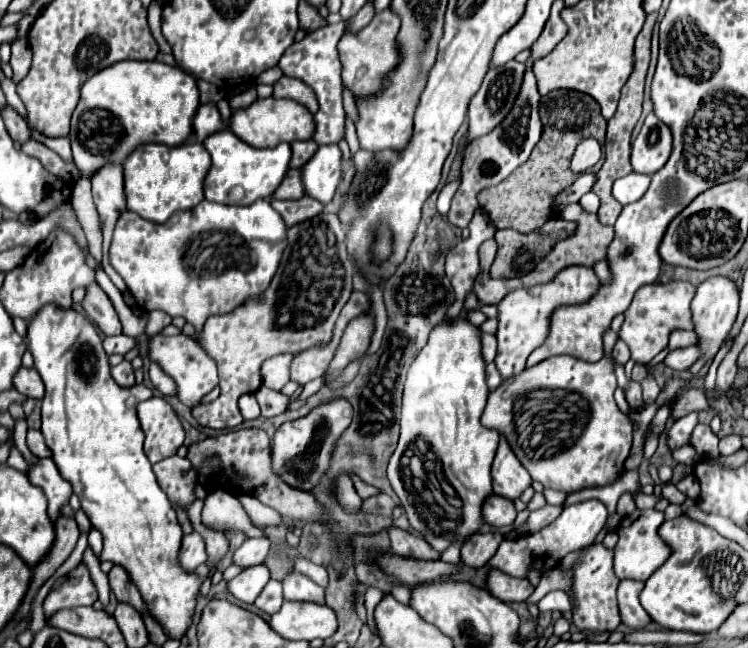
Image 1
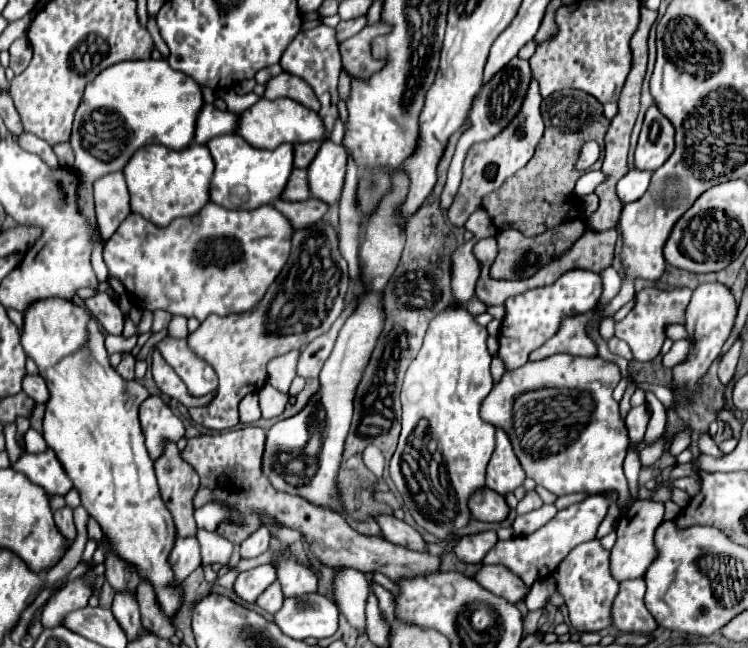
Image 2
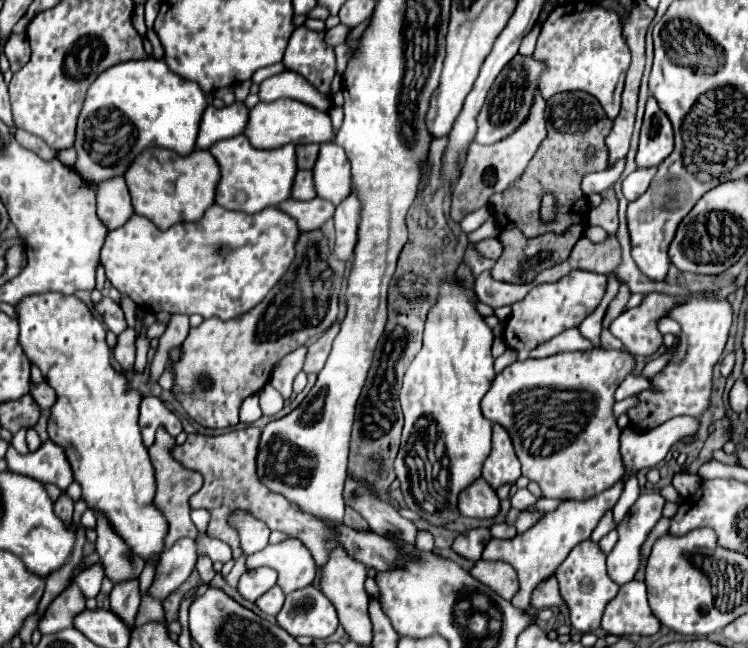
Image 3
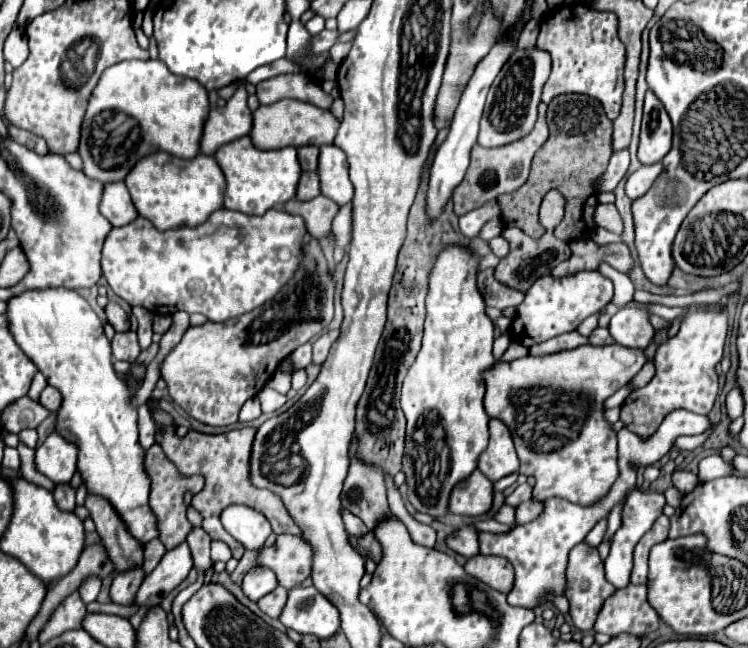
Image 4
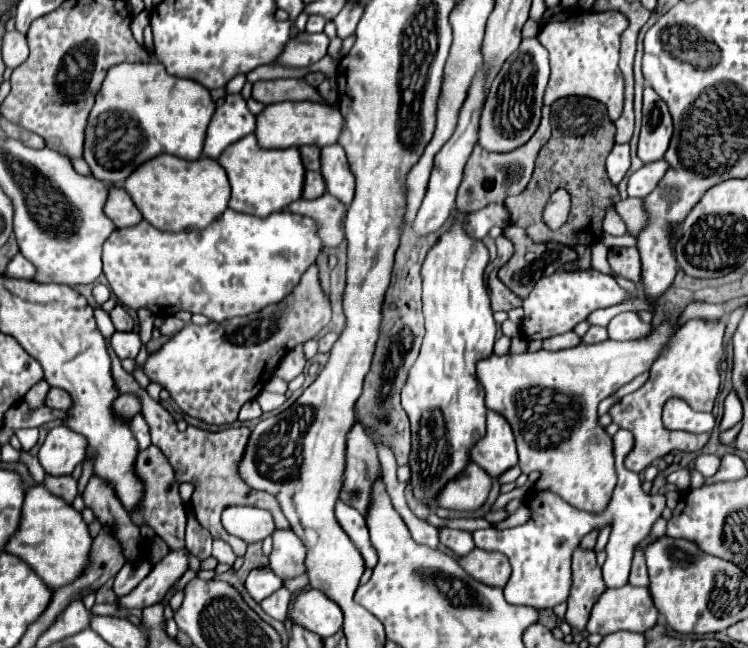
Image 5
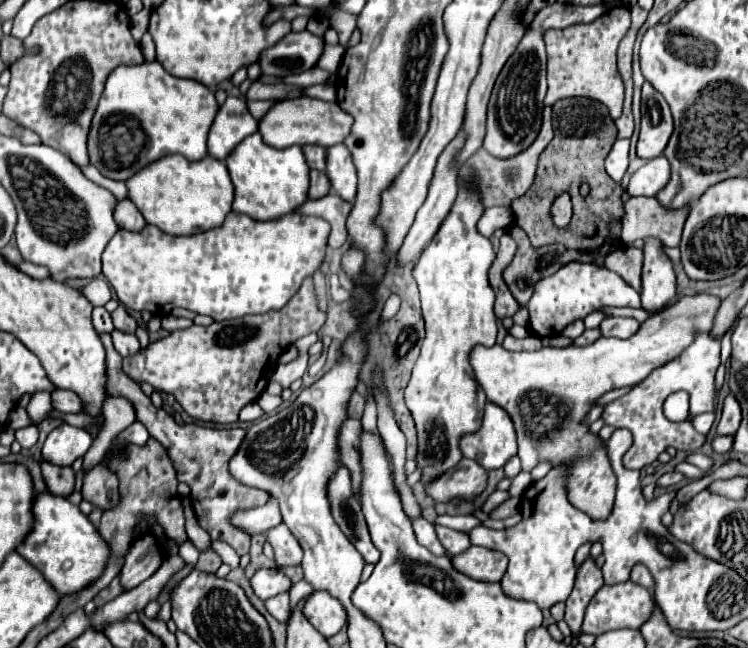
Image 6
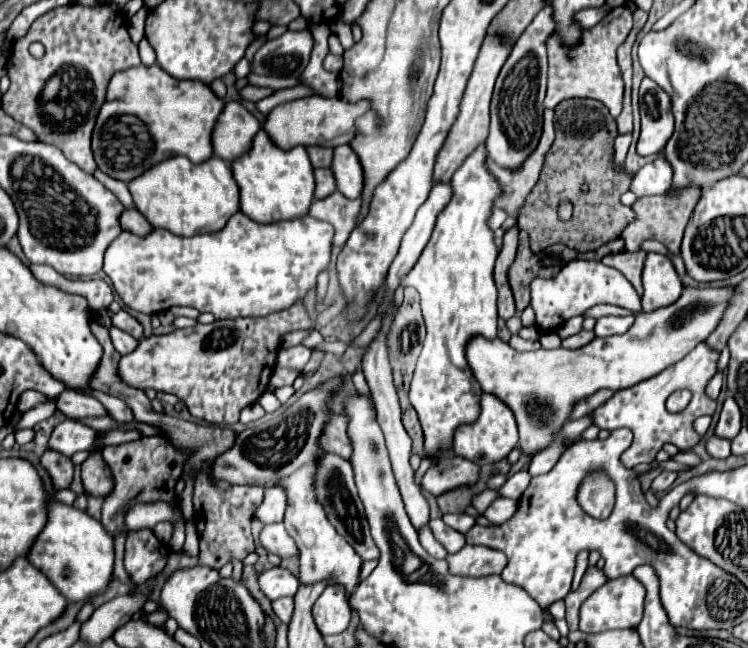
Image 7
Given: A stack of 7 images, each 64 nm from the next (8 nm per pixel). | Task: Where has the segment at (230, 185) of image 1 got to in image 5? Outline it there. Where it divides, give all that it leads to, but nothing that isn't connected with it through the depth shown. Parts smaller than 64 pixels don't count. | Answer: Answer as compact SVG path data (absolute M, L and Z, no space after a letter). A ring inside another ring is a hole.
M244 136L238 144L230 144L226 152L218 158L220 166L226 170L232 196L228 208L236 212L248 212L254 216L268 216L276 210L282 210L290 202L302 196L302 176L304 166L298 154L298 148L284 148L284 150L264 150L258 146L256 136Z

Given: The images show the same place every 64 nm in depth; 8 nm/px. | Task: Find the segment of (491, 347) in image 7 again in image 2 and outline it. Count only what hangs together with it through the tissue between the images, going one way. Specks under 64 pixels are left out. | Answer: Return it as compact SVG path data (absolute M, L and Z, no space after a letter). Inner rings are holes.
M554 354L542 362L504 372L482 404L482 420L502 428L528 478L538 486L564 496L574 492L598 494L616 490L621 510L631 499L622 470L628 448L628 428L612 398L620 370L616 364L596 358Z

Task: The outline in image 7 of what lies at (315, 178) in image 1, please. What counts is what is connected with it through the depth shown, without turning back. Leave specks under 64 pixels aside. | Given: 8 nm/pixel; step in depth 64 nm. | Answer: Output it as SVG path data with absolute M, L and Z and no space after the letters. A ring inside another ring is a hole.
M336 146L332 160L332 174L336 180L338 192L346 198L358 198L362 194L362 168L350 146Z

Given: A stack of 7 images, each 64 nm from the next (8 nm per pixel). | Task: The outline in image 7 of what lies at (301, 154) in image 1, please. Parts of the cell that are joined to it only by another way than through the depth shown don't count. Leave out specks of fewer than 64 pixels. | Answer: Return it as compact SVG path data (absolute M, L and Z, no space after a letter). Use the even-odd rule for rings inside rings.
M308 146L306 148L310 162L314 168L330 168L332 164L332 148L324 148L324 146Z

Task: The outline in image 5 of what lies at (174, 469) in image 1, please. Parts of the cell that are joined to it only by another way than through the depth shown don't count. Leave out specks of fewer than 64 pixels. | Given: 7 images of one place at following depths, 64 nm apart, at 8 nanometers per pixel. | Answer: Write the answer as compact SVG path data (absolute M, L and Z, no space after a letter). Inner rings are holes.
M150 446L146 450L140 450L138 460L136 460L136 474L138 474L138 478L144 480L146 492L144 492L144 500L142 500L144 508L136 510L132 520L134 522L144 520L144 522L152 524L154 532L168 544L170 550L182 548L184 546L184 528L186 528L186 508L184 508L184 502L178 492L180 484L176 482L174 470L158 446Z

